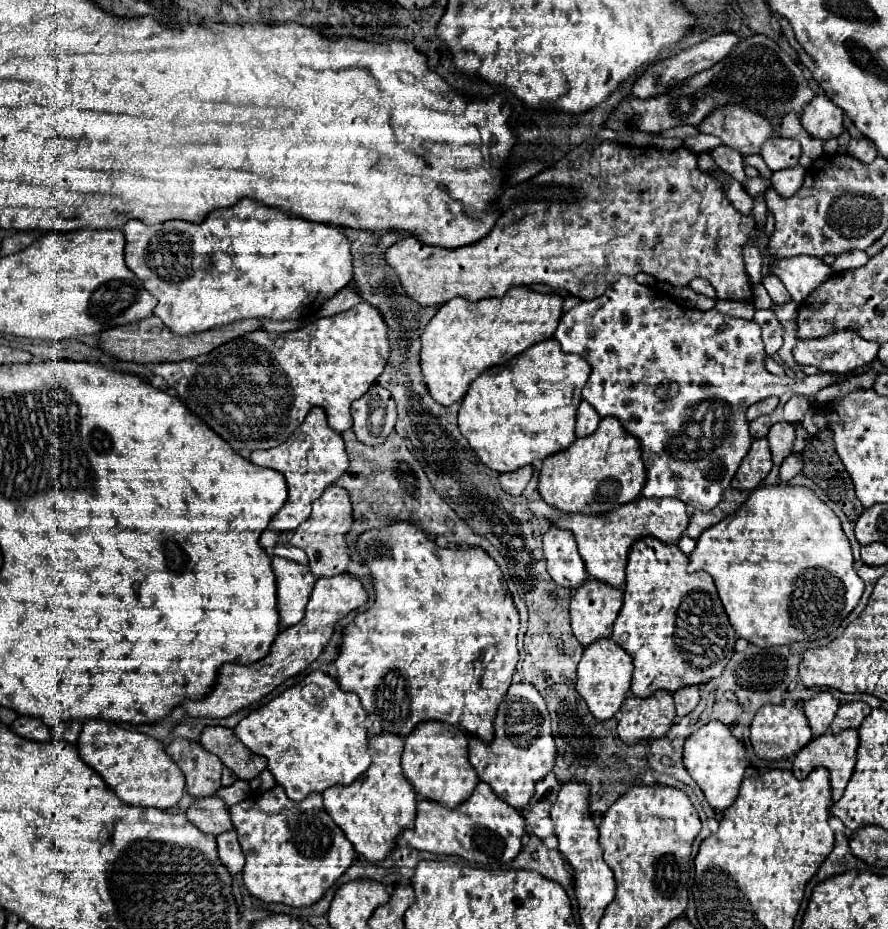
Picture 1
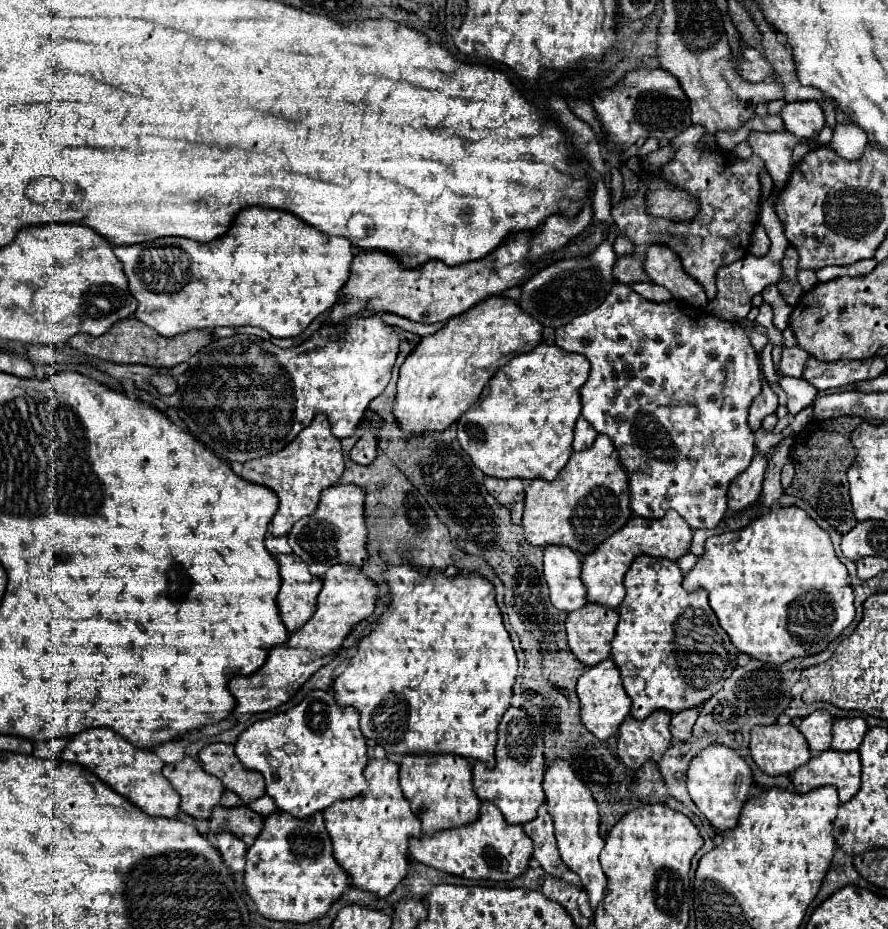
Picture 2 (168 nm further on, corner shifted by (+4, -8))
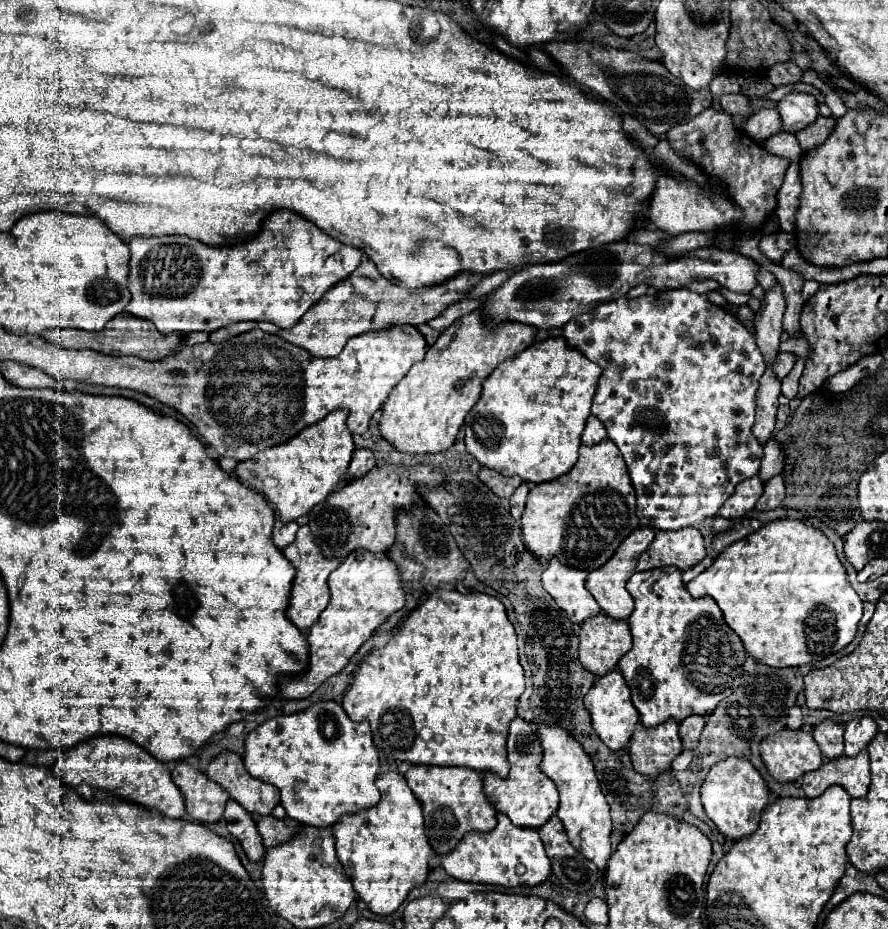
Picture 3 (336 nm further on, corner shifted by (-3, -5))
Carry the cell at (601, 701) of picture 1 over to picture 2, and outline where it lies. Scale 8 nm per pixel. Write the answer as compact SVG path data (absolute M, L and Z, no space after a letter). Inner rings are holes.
M610 659L584 671L584 675L578 679L578 699L580 699L580 717L582 717L582 723L598 739L608 739L608 737L616 735L618 727L622 725L622 721L630 713L628 693L624 691L620 673L618 673L616 665Z

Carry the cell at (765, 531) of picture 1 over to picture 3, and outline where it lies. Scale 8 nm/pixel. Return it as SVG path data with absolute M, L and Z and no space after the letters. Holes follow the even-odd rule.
M795 518L773 520L751 536L729 544L713 560L711 568L687 584L687 590L693 598L711 596L719 604L729 628L741 638L747 654L775 668L813 664L839 652L855 638L857 624L863 616L863 602L847 582L847 572L837 558L833 542L823 530Z

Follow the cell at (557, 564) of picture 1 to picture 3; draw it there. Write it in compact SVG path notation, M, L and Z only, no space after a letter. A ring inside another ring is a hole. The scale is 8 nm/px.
M551 558L547 570L543 572L543 588L553 596L557 606L569 616L571 622L581 624L601 612L597 600L585 586L587 570L571 568Z

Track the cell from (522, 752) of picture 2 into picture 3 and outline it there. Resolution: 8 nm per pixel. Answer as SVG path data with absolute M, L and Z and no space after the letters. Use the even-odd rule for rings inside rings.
M515 718L509 724L509 738L507 738L507 760L511 764L511 772L507 778L499 778L493 772L485 774L483 780L483 790L487 794L487 800L493 804L497 812L503 812L511 818L515 826L525 826L525 828L541 828L555 812L557 812L557 788L555 784L541 772L541 744L539 744L539 734L537 728L523 720Z

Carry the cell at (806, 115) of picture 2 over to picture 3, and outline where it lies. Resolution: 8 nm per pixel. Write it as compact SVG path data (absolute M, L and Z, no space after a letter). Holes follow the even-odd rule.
M789 94L783 100L779 100L777 110L783 120L783 130L793 134L805 130L819 118L817 100L809 94Z

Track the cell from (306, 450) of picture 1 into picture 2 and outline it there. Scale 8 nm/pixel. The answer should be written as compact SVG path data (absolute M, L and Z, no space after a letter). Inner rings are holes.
M320 413L282 451L252 459L250 463L244 463L242 479L268 487L278 495L280 507L272 519L272 535L286 535L298 519L308 517L308 515L312 515L312 511L316 511L322 489L336 485L336 481L340 479L342 473L344 473L344 457L342 457L342 449L340 449L340 439L330 431L328 417L324 413Z

